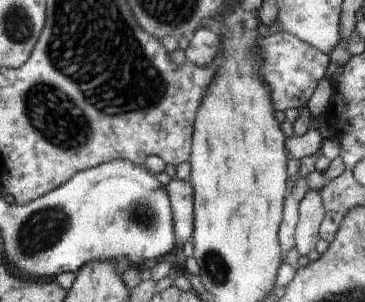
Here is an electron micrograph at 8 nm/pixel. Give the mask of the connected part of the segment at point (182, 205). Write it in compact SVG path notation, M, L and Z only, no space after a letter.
M172 179L165 185L174 218L174 231L178 243L193 237L193 187L189 181Z

